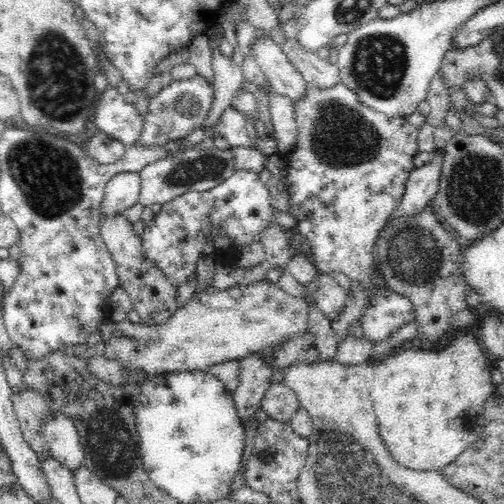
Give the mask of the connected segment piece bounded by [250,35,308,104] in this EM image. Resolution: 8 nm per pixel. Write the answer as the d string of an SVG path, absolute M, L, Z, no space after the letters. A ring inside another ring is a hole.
M262 35L256 38L250 49L273 91L288 98L292 104L306 96L308 84L272 37Z

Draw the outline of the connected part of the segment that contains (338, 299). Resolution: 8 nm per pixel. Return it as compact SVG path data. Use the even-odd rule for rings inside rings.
M319 273L319 284L314 293L315 306L331 320L344 308L347 291L330 275Z

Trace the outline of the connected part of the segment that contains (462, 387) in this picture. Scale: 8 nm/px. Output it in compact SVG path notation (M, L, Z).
M470 330L453 335L450 346L442 350L408 348L390 352L373 363L371 399L379 434L390 454L410 470L442 472L450 462L462 455L482 435L482 408L492 396L495 384L490 375L494 360L478 343L478 333Z

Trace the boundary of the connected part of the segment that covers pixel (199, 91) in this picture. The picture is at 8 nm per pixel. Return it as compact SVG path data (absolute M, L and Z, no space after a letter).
M198 73L188 80L173 81L149 100L144 128L134 146L165 146L166 142L178 140L196 129L202 129L202 124L204 124L214 100L213 84Z

